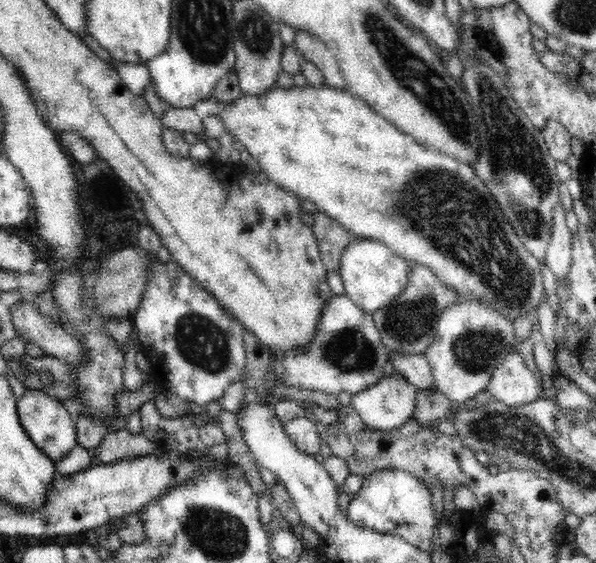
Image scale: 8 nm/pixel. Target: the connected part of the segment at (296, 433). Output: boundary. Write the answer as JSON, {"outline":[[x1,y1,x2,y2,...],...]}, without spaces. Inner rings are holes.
{"outline":[[301,414,298,417,290,418,283,423,284,429,292,443,302,452,314,456,319,453,322,438,314,424,306,416]]}

